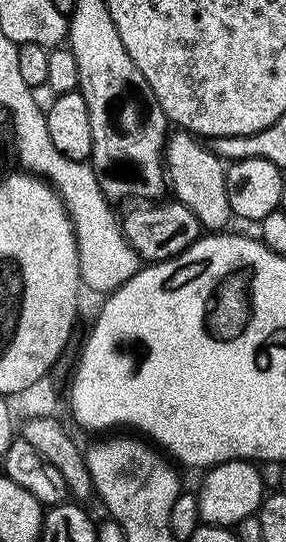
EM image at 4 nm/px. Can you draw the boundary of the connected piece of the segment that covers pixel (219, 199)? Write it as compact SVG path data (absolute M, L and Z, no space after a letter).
M186 131L173 132L165 144L166 173L175 198L189 206L198 216L200 226L207 232L221 232L232 220L234 210L229 203L227 168L209 146Z

